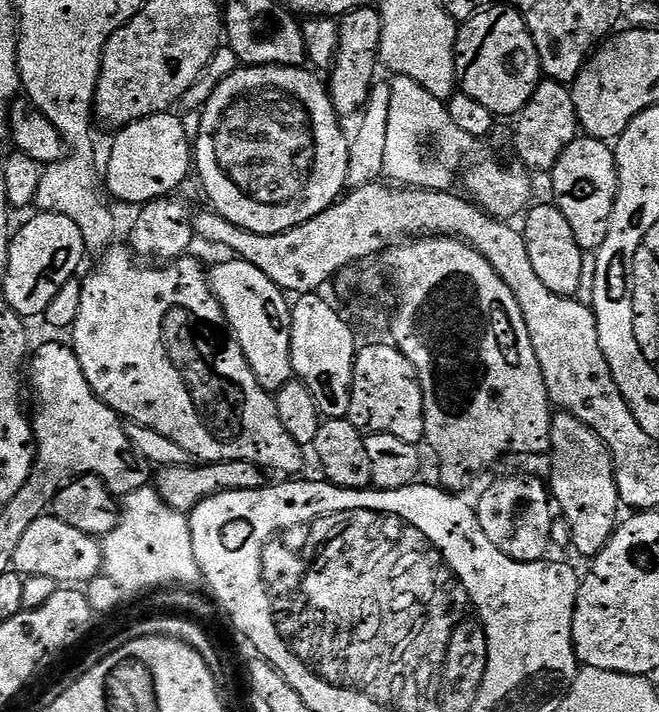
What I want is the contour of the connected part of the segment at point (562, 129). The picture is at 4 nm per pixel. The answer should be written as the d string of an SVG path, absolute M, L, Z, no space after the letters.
M541 79L534 94L526 106L515 117L516 152L520 155L519 163L533 173L547 173L562 158L562 150L570 146L578 136L576 107L572 101L569 85L560 84L557 80Z

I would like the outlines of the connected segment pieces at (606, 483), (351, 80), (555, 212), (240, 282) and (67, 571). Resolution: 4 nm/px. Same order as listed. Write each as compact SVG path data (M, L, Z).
M563 410L557 411L552 417L551 456L550 495L559 515L570 522L572 548L580 556L594 558L608 545L621 519L622 505L612 456L602 438L598 438L590 426Z
M379 7L355 8L339 17L336 43L338 55L336 63L330 69L326 87L332 95L332 105L341 118L355 117L368 102L368 95L377 79L376 68L380 59L380 43L382 42L382 18Z
M547 203L529 207L523 217L526 254L530 254L530 262L538 273L538 278L542 278L546 290L554 290L554 294L559 296L575 297L578 282L582 282L582 258L586 253L578 246L574 230L570 230L570 222L566 222L562 210L558 210L555 203Z
M228 258L225 264L211 269L210 283L212 293L224 307L228 325L242 346L242 354L246 354L246 362L254 370L254 378L258 378L258 386L270 393L278 393L294 378L292 359L290 358L290 326L292 310L290 300L285 293L258 266L250 266L250 262Z
M51 514L39 516L30 522L12 559L12 568L21 576L46 574L46 578L54 578L60 586L87 585L88 581L101 575L103 567L104 549L101 541L95 536L82 534L82 530L74 530L74 526L66 526L66 522Z

